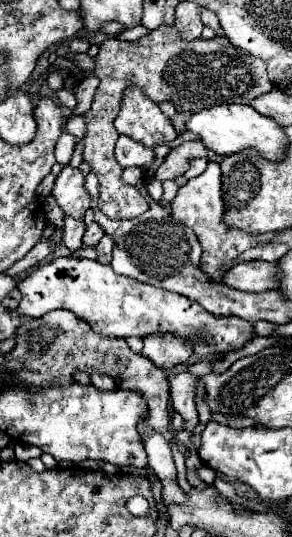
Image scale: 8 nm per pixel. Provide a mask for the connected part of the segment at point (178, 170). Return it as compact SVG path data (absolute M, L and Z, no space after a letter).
M182 142L178 148L172 148L162 166L156 170L154 178L164 182L164 180L174 180L176 176L182 176L188 170L188 158L190 156L202 156L206 158L206 148L202 142Z

